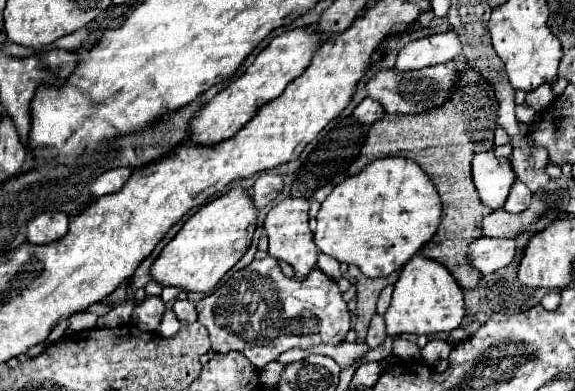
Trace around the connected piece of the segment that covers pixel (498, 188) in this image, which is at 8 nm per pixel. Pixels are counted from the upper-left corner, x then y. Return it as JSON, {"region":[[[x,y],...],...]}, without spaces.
{"region":[[[491,151],[477,153],[473,157],[473,183],[485,207],[501,209],[513,179],[515,175],[511,171],[509,159],[497,159]]]}

